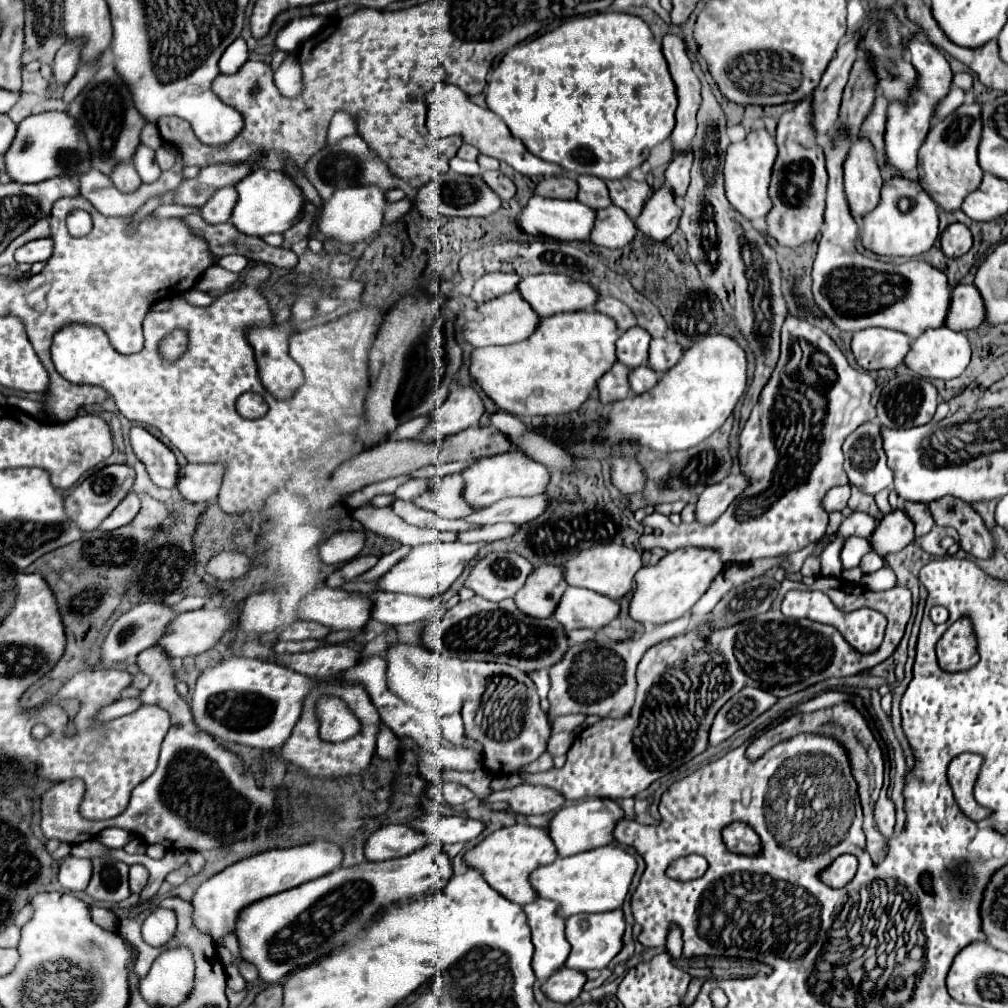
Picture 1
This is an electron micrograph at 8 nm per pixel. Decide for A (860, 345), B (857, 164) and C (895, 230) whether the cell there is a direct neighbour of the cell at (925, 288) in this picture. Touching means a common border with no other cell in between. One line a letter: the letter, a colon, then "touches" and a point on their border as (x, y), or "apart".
A: touches (887, 328)
B: touches (850, 210)
C: touches (879, 257)

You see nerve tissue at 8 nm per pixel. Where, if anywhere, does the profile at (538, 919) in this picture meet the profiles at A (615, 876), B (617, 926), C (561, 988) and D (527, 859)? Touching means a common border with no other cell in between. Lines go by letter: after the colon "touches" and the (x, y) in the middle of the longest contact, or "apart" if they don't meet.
A: touches (556, 903)
B: touches (567, 940)
C: touches (552, 973)
D: touches (530, 902)

